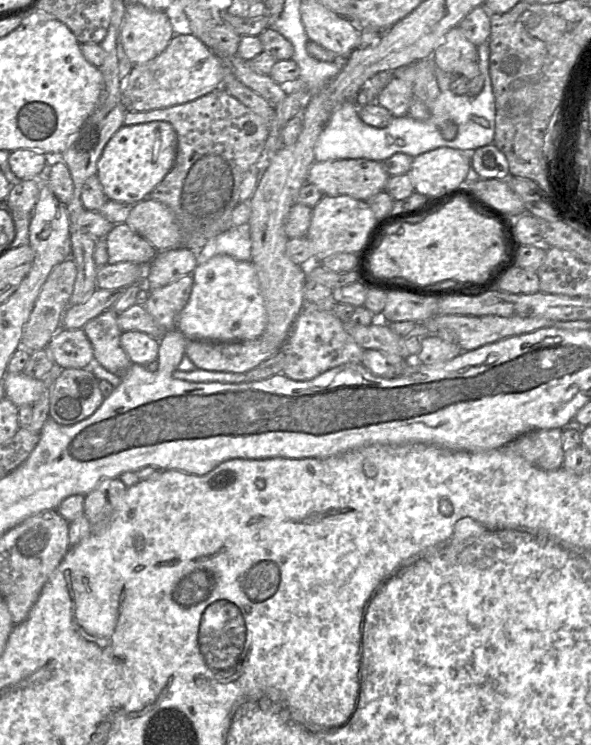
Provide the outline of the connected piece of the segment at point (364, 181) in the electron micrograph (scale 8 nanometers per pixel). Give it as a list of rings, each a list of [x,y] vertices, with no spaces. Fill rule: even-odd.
[[[362,158],[336,159],[324,162],[315,161],[309,169],[307,182],[314,184],[324,196],[347,195],[355,199],[367,201],[384,190],[389,177],[380,161]]]

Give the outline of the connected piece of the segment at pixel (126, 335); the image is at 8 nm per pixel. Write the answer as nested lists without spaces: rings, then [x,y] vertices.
[[[135,330],[122,332],[120,338],[120,344],[130,361],[143,366],[157,360],[159,342],[158,338]]]

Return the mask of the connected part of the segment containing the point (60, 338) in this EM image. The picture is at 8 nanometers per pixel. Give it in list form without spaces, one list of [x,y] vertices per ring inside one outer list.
[[[60,328],[47,349],[57,369],[87,368],[94,363],[92,344],[83,329]]]

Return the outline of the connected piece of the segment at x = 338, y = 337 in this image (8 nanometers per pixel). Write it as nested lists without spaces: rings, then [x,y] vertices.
[[[306,305],[296,318],[282,351],[285,367],[281,374],[292,380],[307,381],[343,364],[361,364],[364,349],[354,341],[334,312]]]

